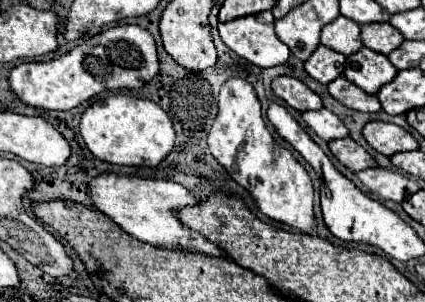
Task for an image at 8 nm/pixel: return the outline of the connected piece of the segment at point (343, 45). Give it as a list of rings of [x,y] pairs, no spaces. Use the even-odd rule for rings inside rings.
[[[339,16],[321,30],[321,44],[349,56],[363,48],[361,26],[345,16]]]

